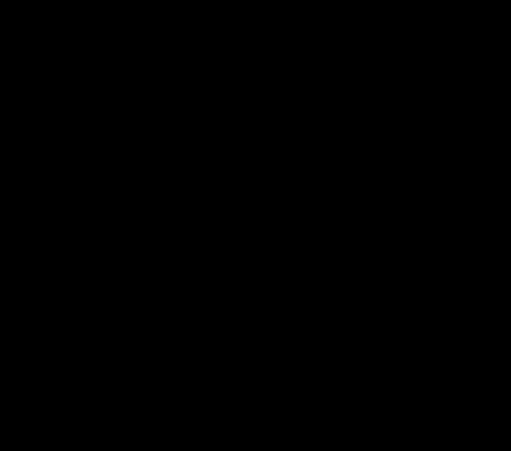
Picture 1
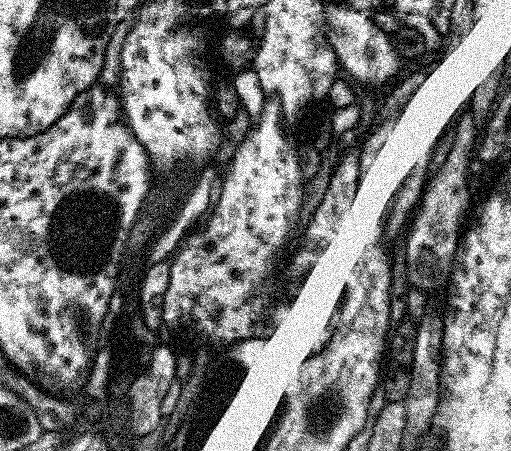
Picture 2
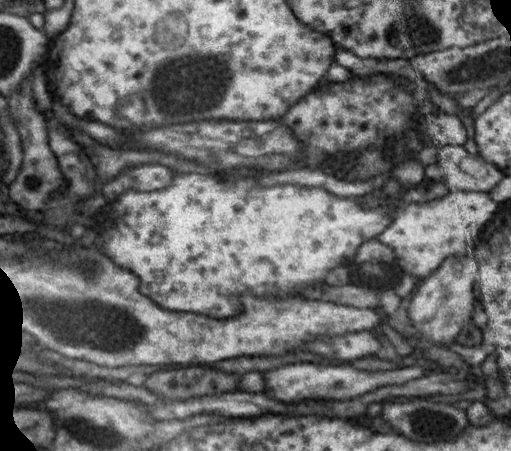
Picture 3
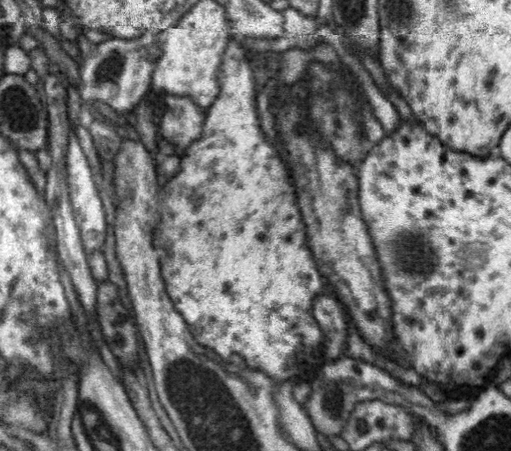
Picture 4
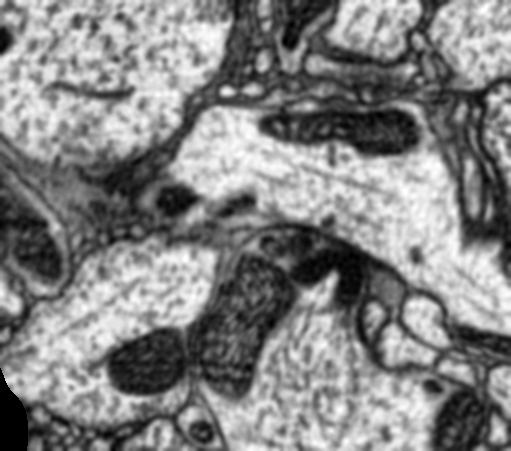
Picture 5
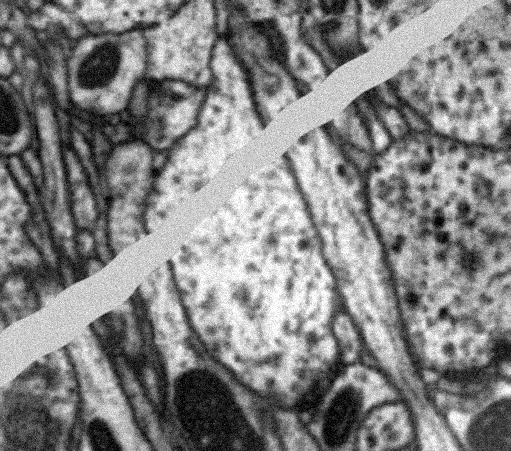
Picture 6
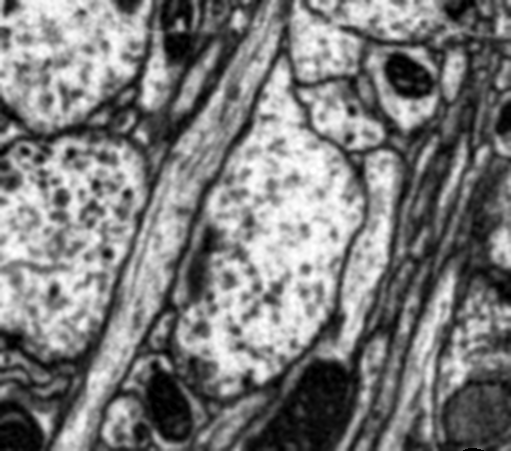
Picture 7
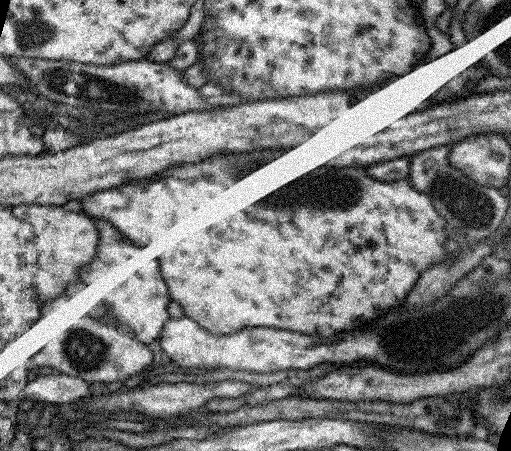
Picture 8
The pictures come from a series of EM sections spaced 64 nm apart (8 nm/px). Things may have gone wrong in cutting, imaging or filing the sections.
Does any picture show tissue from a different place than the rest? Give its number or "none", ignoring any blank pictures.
5

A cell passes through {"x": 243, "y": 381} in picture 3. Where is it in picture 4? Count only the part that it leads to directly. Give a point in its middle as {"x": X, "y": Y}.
{"x": 98, "y": 266}

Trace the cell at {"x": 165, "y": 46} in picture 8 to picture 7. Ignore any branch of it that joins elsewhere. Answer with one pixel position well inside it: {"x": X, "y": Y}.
{"x": 128, "y": 95}

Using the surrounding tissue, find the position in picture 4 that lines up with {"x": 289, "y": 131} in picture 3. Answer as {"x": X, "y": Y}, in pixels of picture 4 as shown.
{"x": 339, "y": 171}

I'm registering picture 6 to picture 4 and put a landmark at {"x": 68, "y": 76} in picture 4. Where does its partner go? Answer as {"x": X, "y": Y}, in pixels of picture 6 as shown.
{"x": 55, "y": 73}

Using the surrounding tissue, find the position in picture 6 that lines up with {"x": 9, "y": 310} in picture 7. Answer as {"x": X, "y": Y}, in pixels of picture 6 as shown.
{"x": 505, "y": 320}

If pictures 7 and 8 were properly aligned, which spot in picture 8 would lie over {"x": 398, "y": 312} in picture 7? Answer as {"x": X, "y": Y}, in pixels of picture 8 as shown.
{"x": 308, "y": 393}

